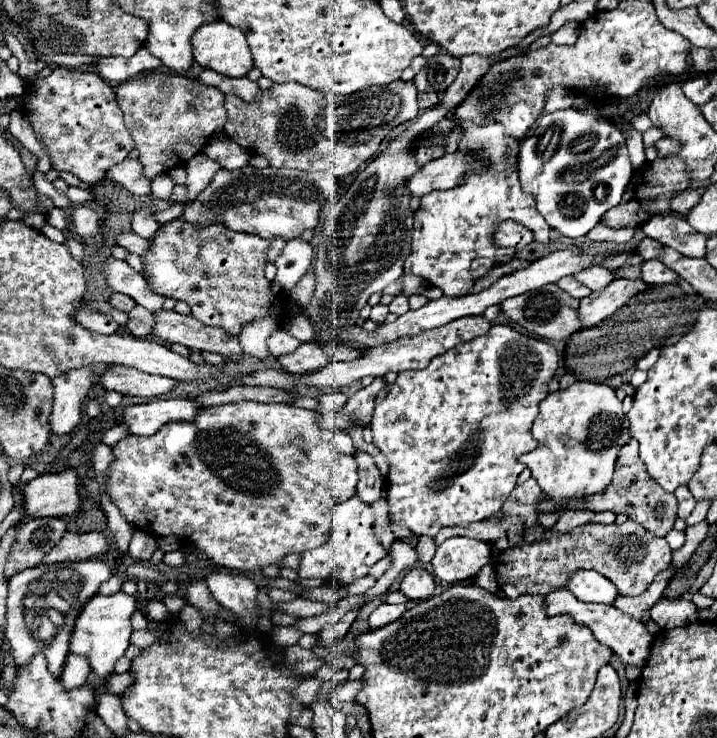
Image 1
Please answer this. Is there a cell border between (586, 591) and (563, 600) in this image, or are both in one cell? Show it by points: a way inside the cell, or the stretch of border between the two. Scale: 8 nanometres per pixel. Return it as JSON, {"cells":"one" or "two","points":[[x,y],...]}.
{"cells":"two","points":[[567,589],[574,596],[576,596],[578,600],[581,600],[582,602],[605,604],[608,606],[614,605]]}

